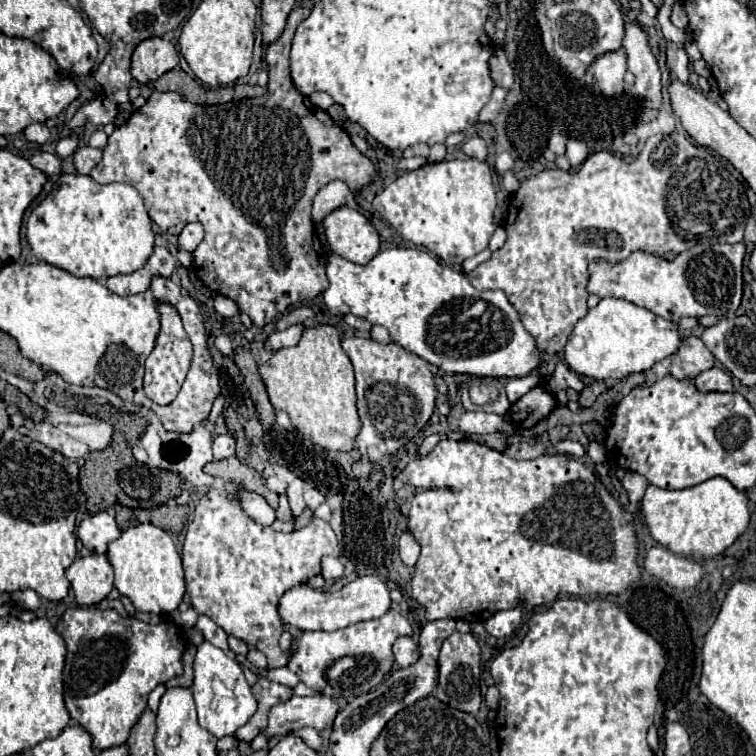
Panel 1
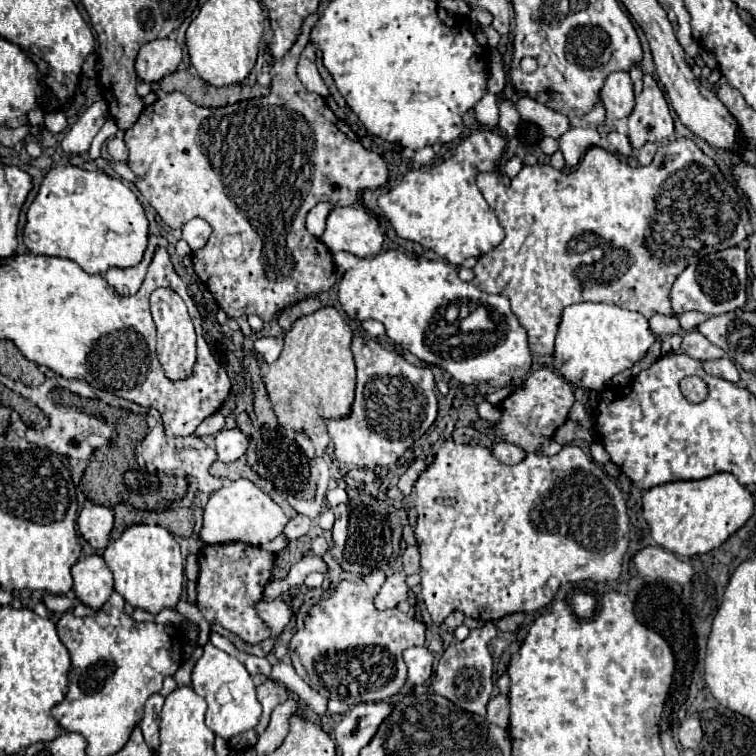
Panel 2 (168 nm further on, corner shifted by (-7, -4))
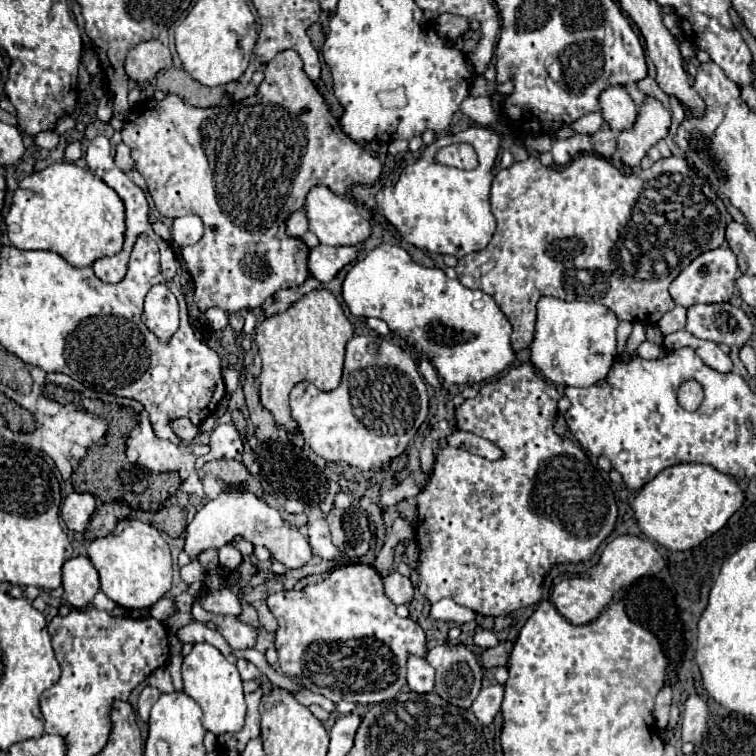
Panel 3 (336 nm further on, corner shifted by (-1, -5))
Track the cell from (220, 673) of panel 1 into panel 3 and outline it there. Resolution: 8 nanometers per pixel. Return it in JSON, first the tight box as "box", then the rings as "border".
{"box":[183,644,247,736],"border":[[[195,644],[191,654],[183,658],[183,692],[191,696],[203,710],[203,728],[215,736],[227,732],[239,732],[245,724],[247,704],[243,698],[243,680],[237,666],[211,644]]]}

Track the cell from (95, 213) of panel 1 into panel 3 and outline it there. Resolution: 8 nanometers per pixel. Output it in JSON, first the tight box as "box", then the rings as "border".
{"box":[5,162,125,268],"border":[[[61,162],[51,164],[45,170],[35,172],[19,182],[5,224],[7,224],[7,236],[15,248],[57,252],[71,266],[85,268],[99,258],[115,256],[121,252],[125,242],[125,204],[119,198],[119,194],[113,188],[109,188],[101,178],[91,174],[89,168],[83,168],[73,162]]]}

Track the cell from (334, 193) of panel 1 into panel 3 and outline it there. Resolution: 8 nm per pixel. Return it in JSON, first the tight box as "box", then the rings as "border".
{"box":[287,210,309,238],"border":[[[305,210],[293,212],[293,216],[287,220],[287,232],[289,232],[289,236],[301,238],[307,230],[309,230],[309,220],[305,216]]]}

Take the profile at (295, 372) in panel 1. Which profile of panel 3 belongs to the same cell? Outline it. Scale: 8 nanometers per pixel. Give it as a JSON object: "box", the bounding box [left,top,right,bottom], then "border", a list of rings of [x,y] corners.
{"box":[255,290,353,434],"border":[[[329,290],[309,292],[309,296],[303,296],[297,304],[293,304],[293,308],[289,308],[289,312],[283,312],[281,316],[271,316],[265,322],[257,324],[255,342],[257,342],[261,358],[263,358],[263,368],[261,368],[261,376],[259,376],[259,380],[261,380],[261,388],[259,388],[261,404],[273,414],[275,422],[279,426],[283,426],[283,430],[287,430],[291,434],[301,434],[299,424],[293,420],[291,408],[289,408],[289,394],[295,388],[295,384],[311,382],[321,392],[331,392],[341,384],[345,344],[351,336],[353,336],[353,326]]]}

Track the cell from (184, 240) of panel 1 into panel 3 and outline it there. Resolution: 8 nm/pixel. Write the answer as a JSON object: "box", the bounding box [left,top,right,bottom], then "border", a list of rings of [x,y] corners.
{"box":[173,216,205,248],"border":[[[183,216],[183,218],[177,218],[173,222],[173,242],[183,248],[183,246],[191,246],[191,244],[197,244],[205,232],[203,228],[203,222],[199,216]]]}

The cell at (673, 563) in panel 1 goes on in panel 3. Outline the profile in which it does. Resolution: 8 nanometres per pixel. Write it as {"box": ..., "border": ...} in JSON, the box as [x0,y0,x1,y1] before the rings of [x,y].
{"box":[551,536,665,624],"border":[[[617,536],[603,550],[597,566],[593,566],[585,574],[573,575],[558,582],[551,592],[551,600],[569,622],[589,624],[601,614],[601,610],[611,602],[613,594],[619,588],[633,584],[637,578],[653,576],[663,568],[665,568],[665,558],[657,552],[657,548],[649,540],[643,540],[639,536]]]}

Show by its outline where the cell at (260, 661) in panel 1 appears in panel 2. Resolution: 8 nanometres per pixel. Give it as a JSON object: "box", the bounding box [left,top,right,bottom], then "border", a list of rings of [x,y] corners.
{"box":[237,653,271,677],"border":[[[237,653],[237,659],[245,665],[245,669],[255,675],[255,673],[263,673],[265,677],[269,677],[271,673],[271,663],[265,657],[255,657],[249,653]]]}

